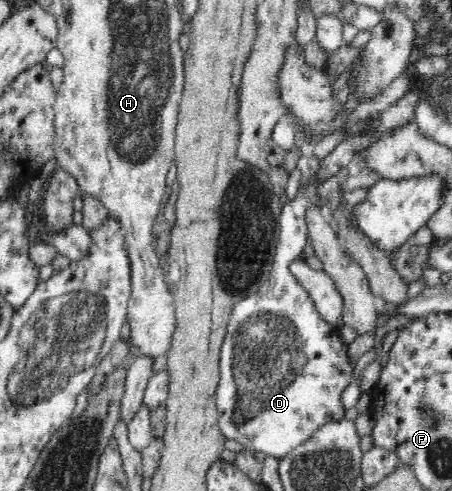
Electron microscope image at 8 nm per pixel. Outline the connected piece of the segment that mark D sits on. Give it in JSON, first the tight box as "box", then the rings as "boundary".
{"box":[215,91,420,458],"boundary":[[[406,91],[397,102],[388,106],[375,118],[373,125],[367,133],[354,133],[341,141],[335,149],[319,160],[318,174],[314,180],[308,180],[301,184],[293,201],[288,200],[281,208],[280,229],[275,258],[270,277],[266,283],[258,288],[255,294],[239,301],[232,310],[230,322],[226,326],[226,336],[222,343],[219,359],[220,381],[216,388],[215,403],[218,409],[218,426],[226,439],[240,442],[246,449],[264,452],[267,456],[280,458],[292,452],[299,444],[302,444],[310,435],[326,423],[336,422],[345,418],[344,405],[342,405],[342,392],[351,384],[355,364],[352,364],[346,350],[348,344],[342,342],[337,334],[337,328],[328,324],[314,307],[312,298],[302,287],[302,284],[290,273],[290,264],[294,260],[301,259],[304,248],[309,241],[307,234],[306,213],[308,205],[316,200],[317,188],[322,181],[337,175],[340,168],[352,160],[357,159],[356,152],[366,150],[370,144],[374,144],[380,136],[394,132],[408,122],[415,120],[414,110],[420,102],[420,93]]]}

